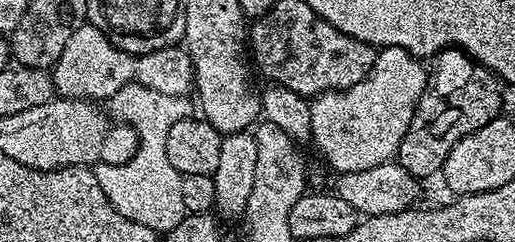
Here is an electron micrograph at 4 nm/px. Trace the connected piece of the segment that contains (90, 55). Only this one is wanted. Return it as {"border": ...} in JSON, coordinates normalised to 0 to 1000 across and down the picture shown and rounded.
{"border":[[[165,95],[136,145],[120,227],[111,244],[99,306],[109,401],[151,401],[157,409],[216,409],[237,360],[254,347],[291,355],[299,376],[322,393],[363,397],[377,360],[375,269],[361,202],[326,190],[307,211],[258,223],[237,211],[206,161],[190,112]]]}

